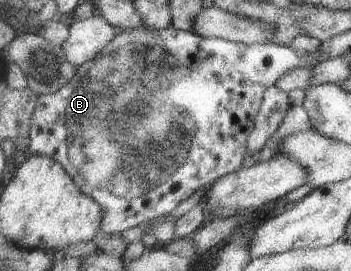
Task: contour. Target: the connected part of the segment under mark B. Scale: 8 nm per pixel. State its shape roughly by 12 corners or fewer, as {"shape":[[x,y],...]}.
{"shape":[[120,31],[30,155],[118,235],[241,169],[320,50]]}

